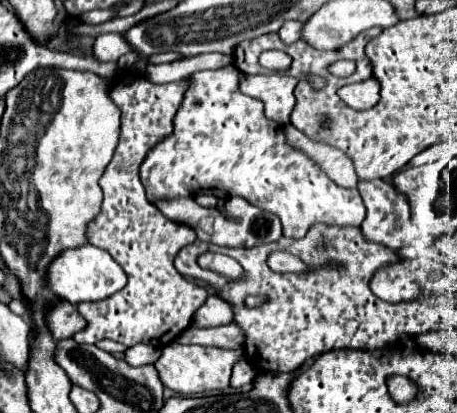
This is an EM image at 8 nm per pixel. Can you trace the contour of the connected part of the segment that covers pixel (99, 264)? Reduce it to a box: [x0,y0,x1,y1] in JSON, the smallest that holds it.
[49,245,127,305]

